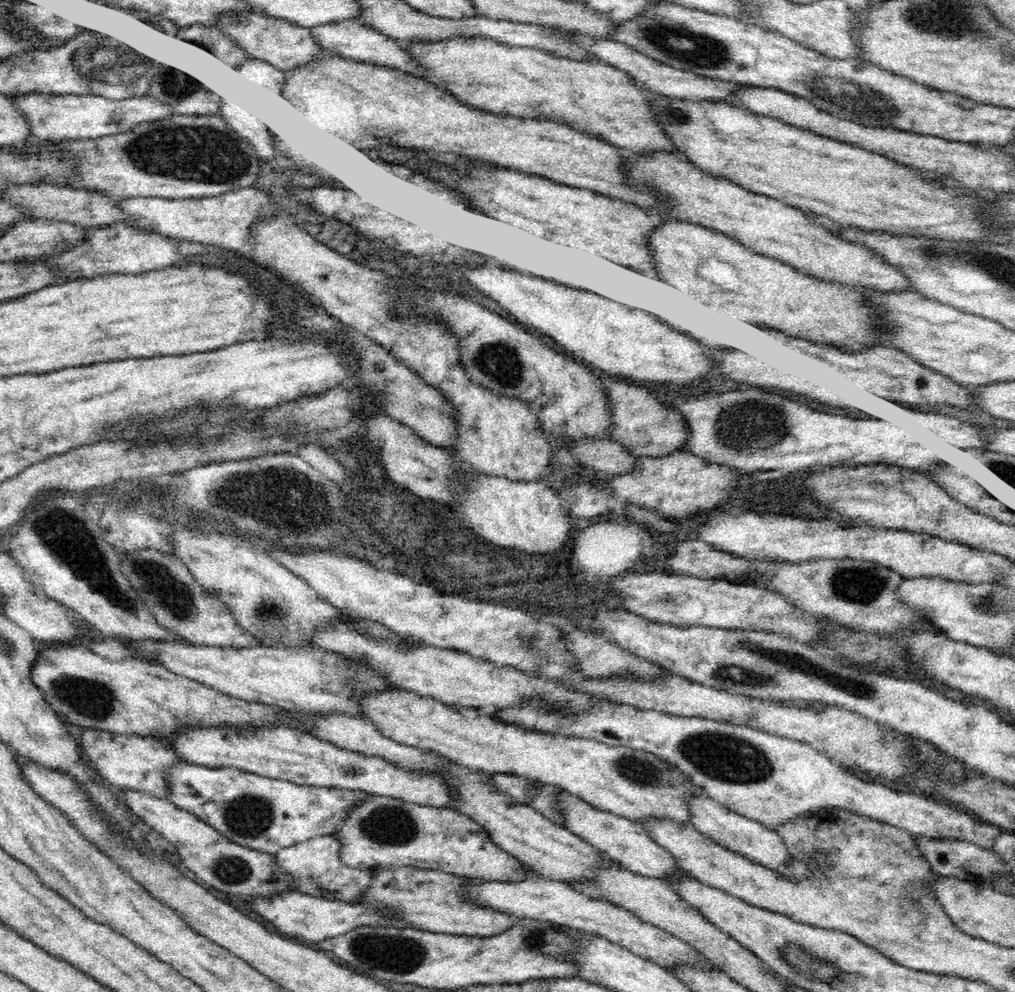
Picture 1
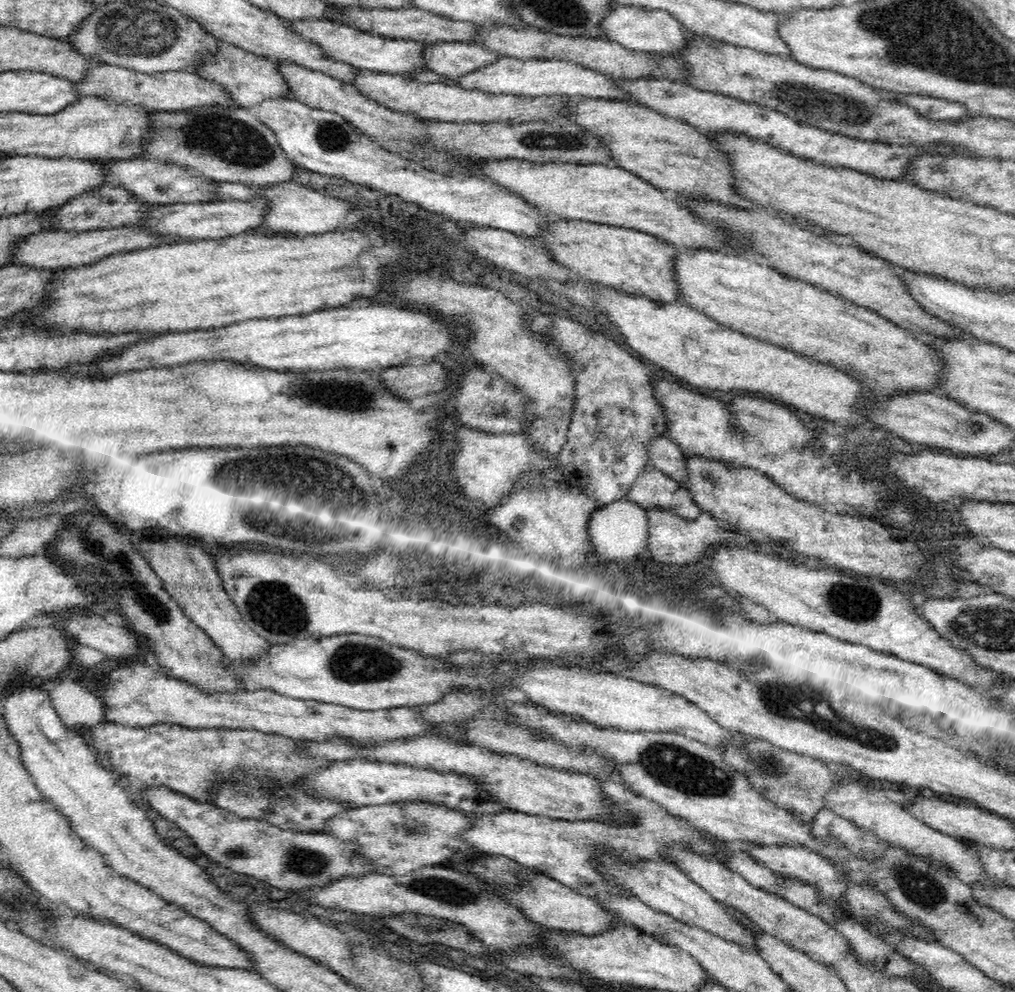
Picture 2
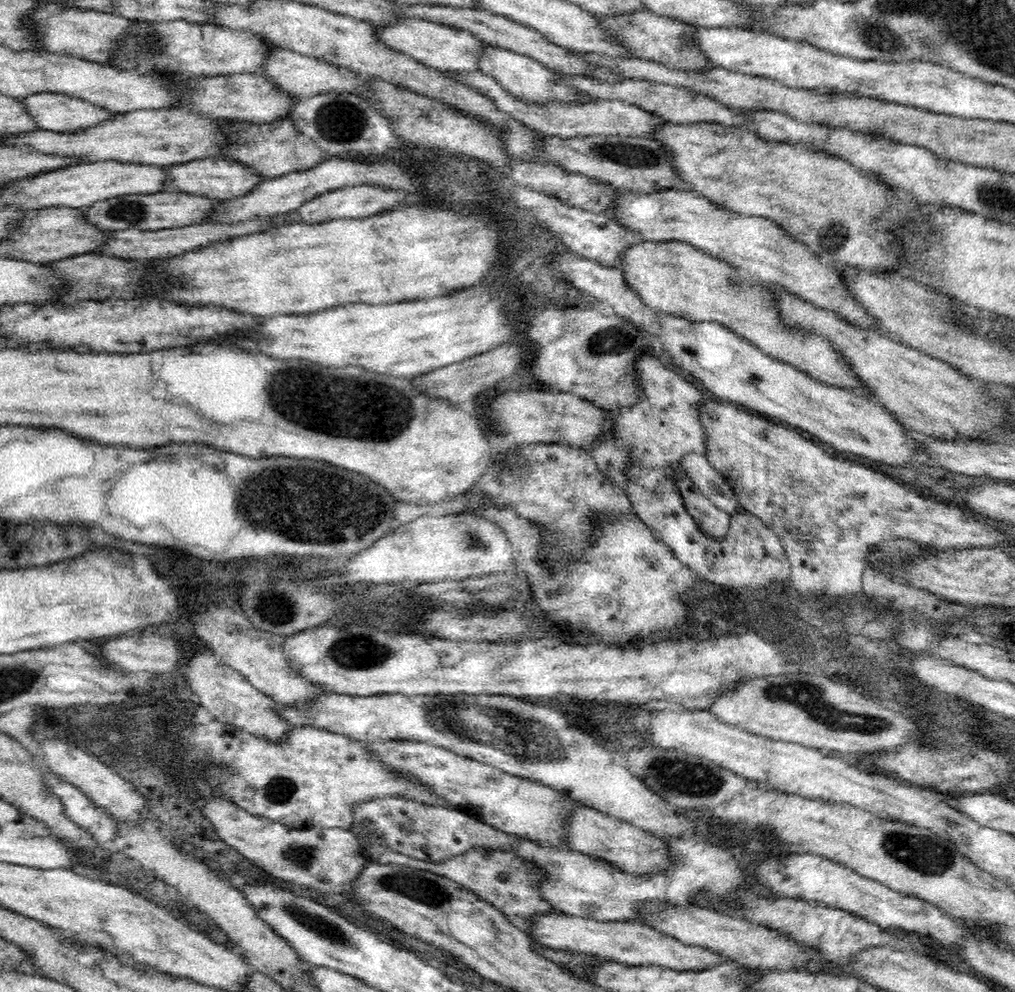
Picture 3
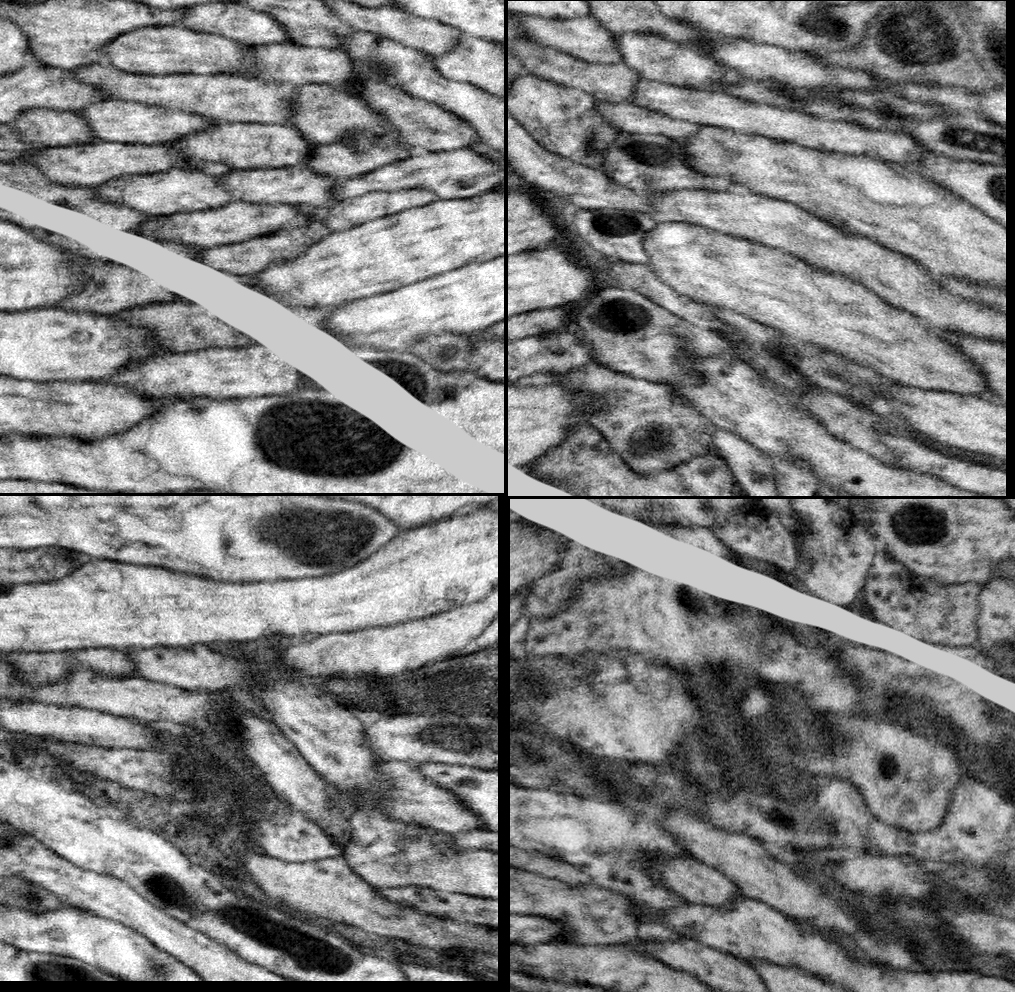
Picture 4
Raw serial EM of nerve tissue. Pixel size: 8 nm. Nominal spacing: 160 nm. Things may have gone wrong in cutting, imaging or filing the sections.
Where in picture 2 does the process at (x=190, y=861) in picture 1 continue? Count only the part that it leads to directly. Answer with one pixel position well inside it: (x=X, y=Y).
(x=305, y=862)

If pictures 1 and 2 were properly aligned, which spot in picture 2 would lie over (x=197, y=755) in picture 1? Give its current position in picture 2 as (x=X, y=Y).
(x=193, y=741)

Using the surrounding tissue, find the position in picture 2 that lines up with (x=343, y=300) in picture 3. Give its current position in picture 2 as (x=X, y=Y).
(x=343, y=299)

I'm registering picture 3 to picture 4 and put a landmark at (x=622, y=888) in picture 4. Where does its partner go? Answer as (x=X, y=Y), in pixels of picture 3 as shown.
(x=597, y=878)

